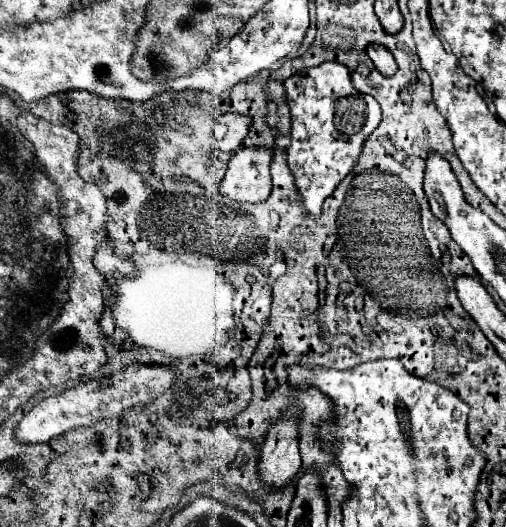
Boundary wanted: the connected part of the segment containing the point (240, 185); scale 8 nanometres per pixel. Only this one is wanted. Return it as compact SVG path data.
M250 146L234 152L226 178L222 182L222 194L236 202L264 202L270 196L270 162L274 148Z

